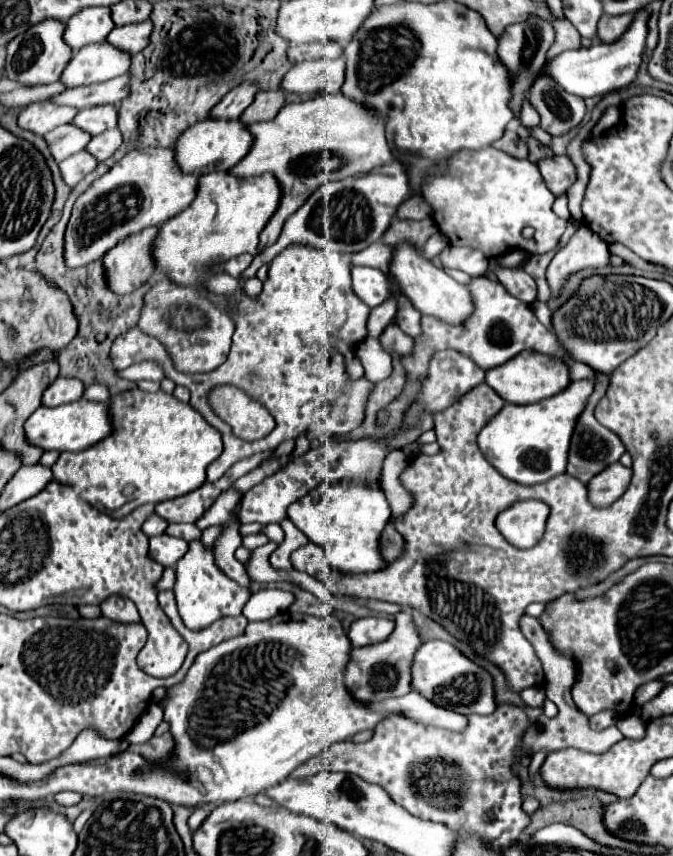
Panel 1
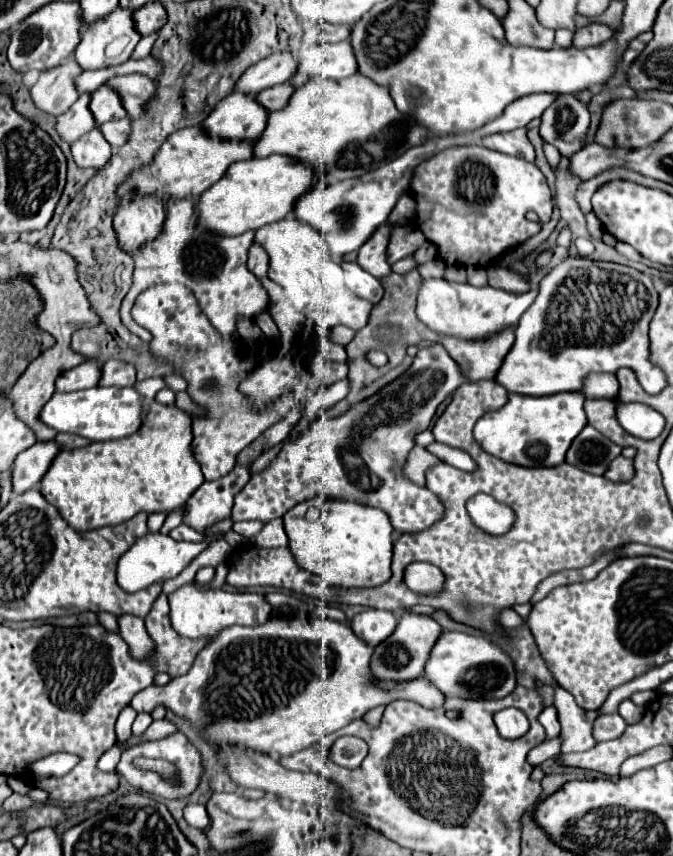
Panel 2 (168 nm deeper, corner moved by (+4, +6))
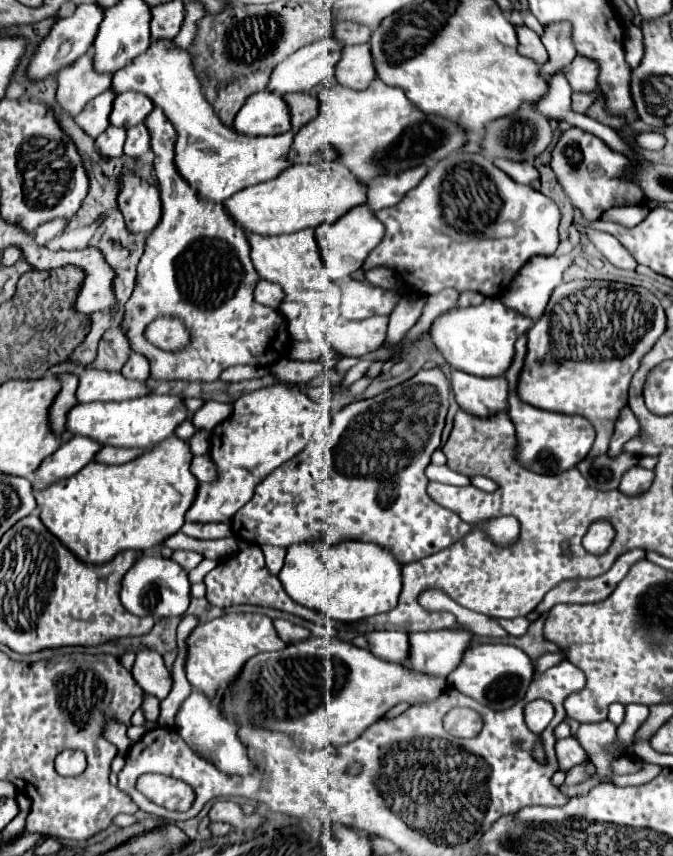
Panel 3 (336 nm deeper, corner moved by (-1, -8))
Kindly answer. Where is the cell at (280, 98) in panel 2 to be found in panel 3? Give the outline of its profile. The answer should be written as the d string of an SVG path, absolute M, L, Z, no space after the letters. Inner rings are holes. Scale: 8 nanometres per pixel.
M304 92L286 94L284 102L290 108L290 122L292 122L294 130L304 126L306 122L310 122L318 114L318 100L312 98L310 94L304 94Z

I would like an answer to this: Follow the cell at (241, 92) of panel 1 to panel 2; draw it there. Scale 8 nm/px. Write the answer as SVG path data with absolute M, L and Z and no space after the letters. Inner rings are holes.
M277 52L253 64L245 76L239 78L235 90L245 94L257 94L269 86L287 82L297 72L297 60L291 52Z

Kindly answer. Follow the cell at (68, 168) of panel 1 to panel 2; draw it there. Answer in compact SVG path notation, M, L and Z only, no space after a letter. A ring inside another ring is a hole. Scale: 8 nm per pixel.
M99 126L71 144L73 158L81 168L101 168L111 158L111 144L101 136Z

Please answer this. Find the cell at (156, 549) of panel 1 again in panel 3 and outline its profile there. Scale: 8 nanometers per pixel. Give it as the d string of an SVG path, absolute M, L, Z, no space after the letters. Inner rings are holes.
M144 554L122 578L120 600L124 608L134 616L182 616L190 604L190 580L188 570L178 566L172 558L162 558L154 554Z

